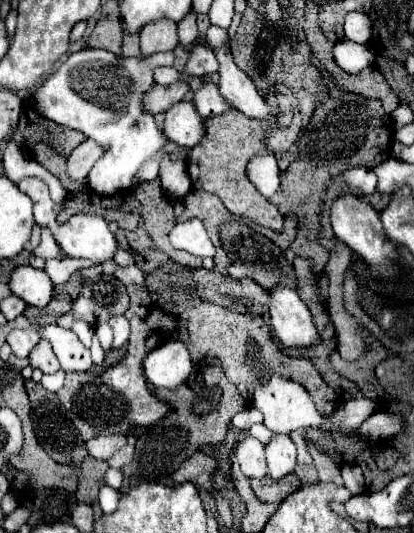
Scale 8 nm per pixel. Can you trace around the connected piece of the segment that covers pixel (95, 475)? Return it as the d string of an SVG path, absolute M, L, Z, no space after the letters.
M91 455L85 457L85 461L81 463L81 477L79 477L79 489L75 493L79 503L91 505L95 511L95 517L101 515L99 503L97 503L97 491L105 485L105 471L109 469L107 461L99 461L93 459Z

